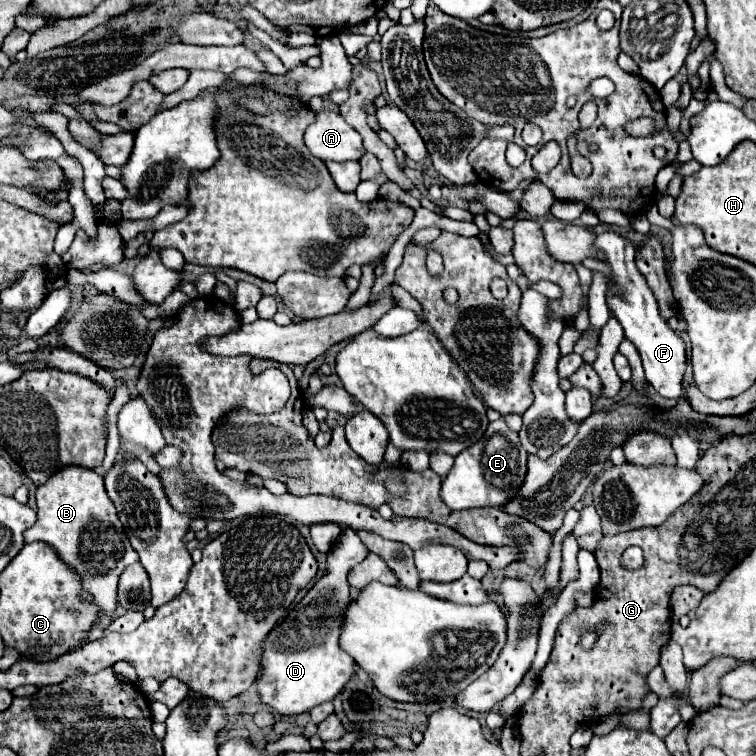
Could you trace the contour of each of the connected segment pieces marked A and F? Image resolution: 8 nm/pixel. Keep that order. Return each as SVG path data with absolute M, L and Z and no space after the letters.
M322 110L308 126L304 142L320 160L358 160L364 154L360 134L336 112Z
M604 232L596 236L592 246L604 254L602 262L610 268L610 274L606 276L608 280L606 304L622 324L626 338L638 348L642 356L646 380L656 388L660 396L678 400L682 396L682 374L686 370L686 350L684 350L686 346L684 340L660 316L660 306L656 304L656 298L652 296L648 282L644 280L644 276L640 276L634 264L636 250L632 242L618 236L616 232Z

